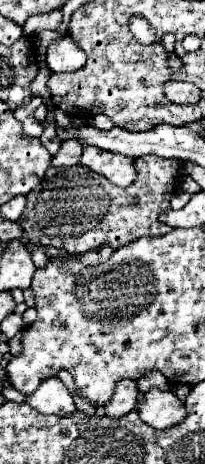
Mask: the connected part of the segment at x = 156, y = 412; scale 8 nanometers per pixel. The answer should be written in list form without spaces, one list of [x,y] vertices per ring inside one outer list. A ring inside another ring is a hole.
[[[150,388],[144,394],[144,404],[138,406],[138,414],[148,426],[164,430],[184,422],[186,408],[174,392],[162,392],[158,388]]]

